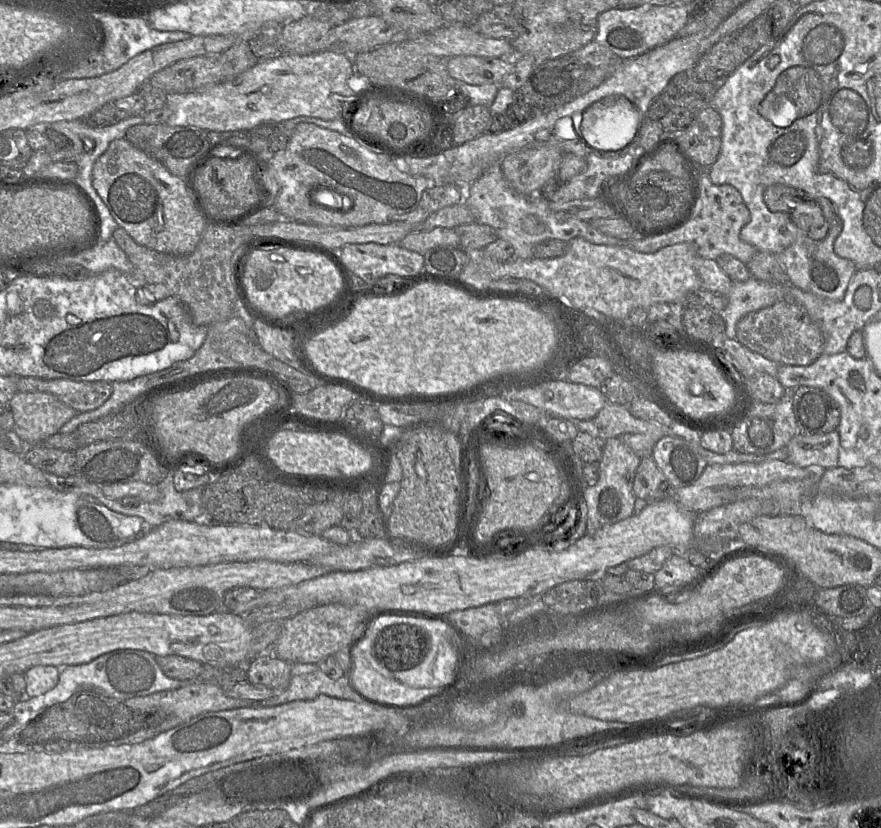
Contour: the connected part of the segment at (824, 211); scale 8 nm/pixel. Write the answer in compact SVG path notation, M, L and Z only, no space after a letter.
M826 198L801 200L795 203L791 216L792 222L799 230L799 236L794 244L775 254L790 283L814 295L841 300L857 266L834 252L834 242L842 229L842 221L836 206Z

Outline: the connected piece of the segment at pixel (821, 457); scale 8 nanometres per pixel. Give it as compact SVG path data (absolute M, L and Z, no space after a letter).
M837 430L829 433L814 435L795 435L788 445L788 459L790 463L799 467L820 466L824 469L837 467L840 448L840 436Z

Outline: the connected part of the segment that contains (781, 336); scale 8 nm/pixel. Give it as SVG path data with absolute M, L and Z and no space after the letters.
M779 300L771 306L750 312L739 320L736 339L765 358L784 365L806 366L824 352L824 335L807 311L796 303Z

